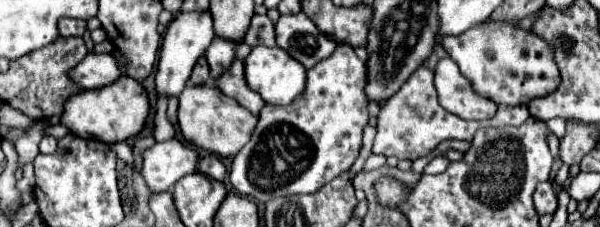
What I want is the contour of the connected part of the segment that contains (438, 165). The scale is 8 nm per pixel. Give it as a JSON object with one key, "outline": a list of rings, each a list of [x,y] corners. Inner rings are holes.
{"outline":[[[436,156],[436,158],[432,158],[432,162],[424,168],[424,174],[440,174],[440,172],[444,172],[446,168],[448,168],[448,160],[446,158],[442,158],[442,156]]]}

